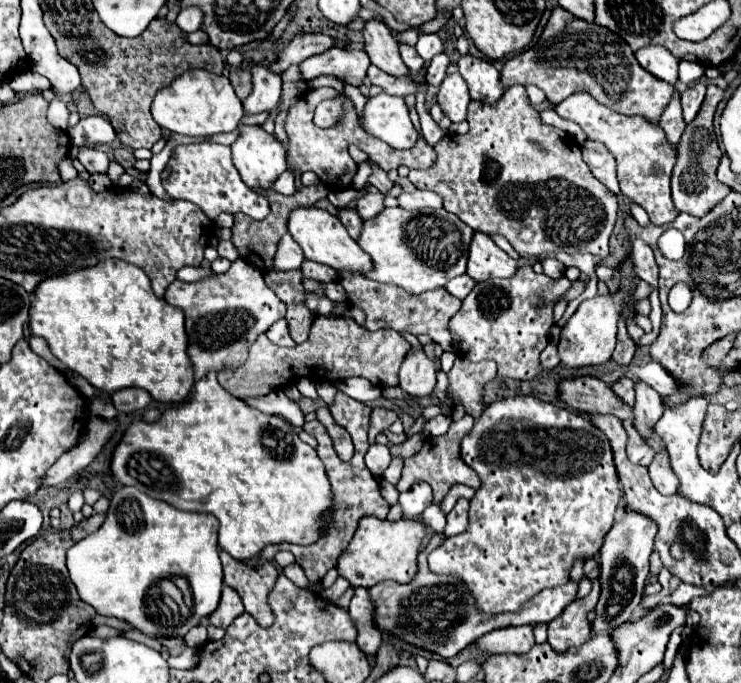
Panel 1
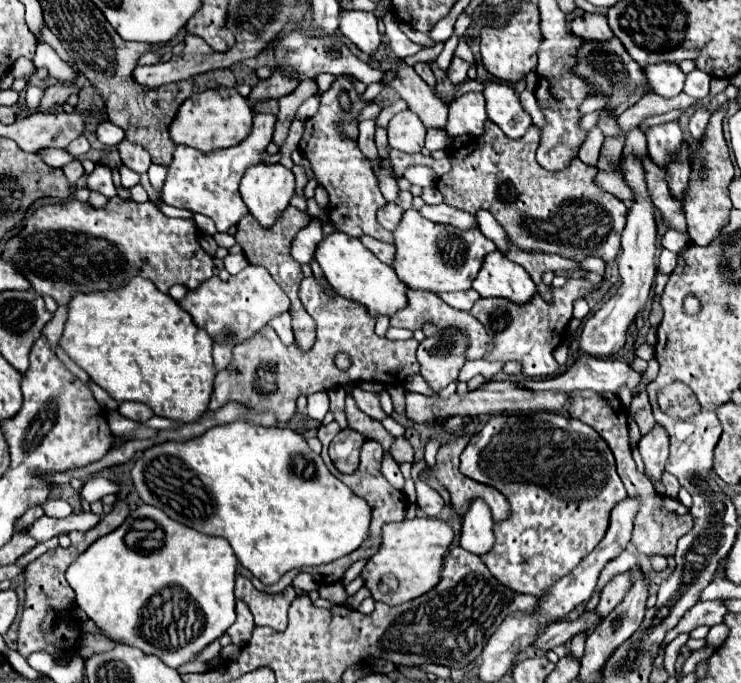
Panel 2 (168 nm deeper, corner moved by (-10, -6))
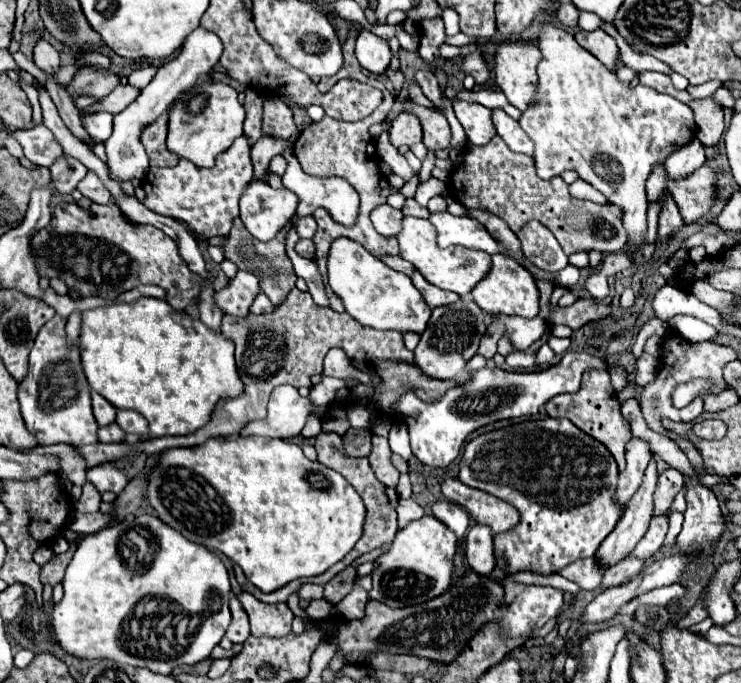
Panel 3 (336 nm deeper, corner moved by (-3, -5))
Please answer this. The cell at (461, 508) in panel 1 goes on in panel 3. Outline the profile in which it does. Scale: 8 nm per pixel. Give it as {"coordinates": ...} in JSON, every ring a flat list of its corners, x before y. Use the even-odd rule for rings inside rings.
{"coordinates":[[476,525,466,535,466,557,472,571,480,575,490,575,494,569,494,547,492,529,486,525]]}

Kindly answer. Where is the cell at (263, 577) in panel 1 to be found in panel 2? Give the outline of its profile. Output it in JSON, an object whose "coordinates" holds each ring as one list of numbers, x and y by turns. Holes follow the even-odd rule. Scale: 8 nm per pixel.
{"coordinates":[[237,574,235,596,249,606,255,616,255,626,269,626,275,632,283,632,287,628,287,610,297,592,293,586,287,586,279,594,267,594,257,590,249,578]]}

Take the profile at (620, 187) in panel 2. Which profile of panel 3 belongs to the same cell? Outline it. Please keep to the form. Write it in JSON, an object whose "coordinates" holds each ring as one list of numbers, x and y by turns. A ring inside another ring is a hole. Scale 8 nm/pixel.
{"coordinates":[[576,179,570,185,570,193,576,199,588,199,588,201,594,201,594,203,606,203,606,197,600,191,596,191,592,185,588,185,586,181,582,181,582,179]]}

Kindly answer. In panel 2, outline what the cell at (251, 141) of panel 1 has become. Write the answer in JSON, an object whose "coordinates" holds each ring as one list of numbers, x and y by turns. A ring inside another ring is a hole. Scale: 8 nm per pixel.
{"coordinates":[[259,162,247,168,239,192,249,212,267,228,289,206,295,192,295,174,283,164]]}

